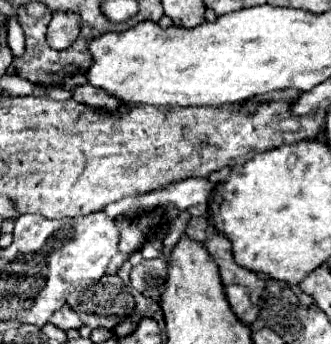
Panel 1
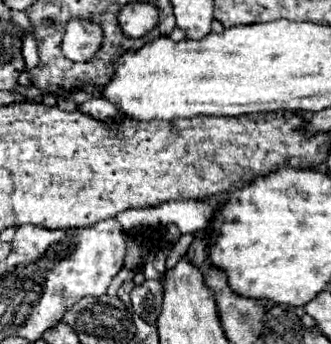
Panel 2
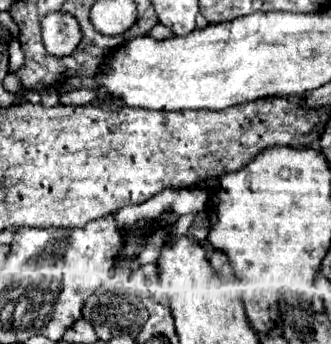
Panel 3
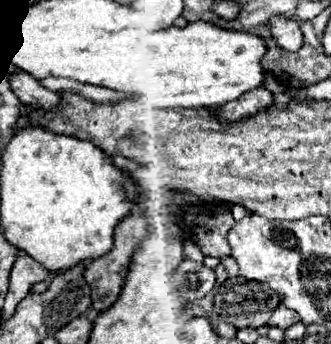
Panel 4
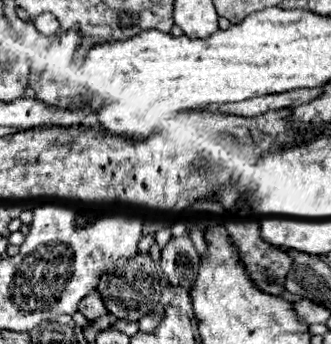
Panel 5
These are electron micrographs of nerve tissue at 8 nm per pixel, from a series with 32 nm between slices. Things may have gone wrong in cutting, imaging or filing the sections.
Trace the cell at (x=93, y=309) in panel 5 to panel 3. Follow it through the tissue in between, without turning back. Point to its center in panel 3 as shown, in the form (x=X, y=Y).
(x=82, y=333)

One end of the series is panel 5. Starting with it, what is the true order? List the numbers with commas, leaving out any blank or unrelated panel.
5, 4, 1, 2, 3

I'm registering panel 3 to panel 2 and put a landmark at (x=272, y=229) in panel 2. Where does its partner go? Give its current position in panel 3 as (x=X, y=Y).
(x=269, y=208)

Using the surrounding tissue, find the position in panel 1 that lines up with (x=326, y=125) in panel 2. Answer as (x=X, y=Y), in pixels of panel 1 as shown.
(x=320, y=100)

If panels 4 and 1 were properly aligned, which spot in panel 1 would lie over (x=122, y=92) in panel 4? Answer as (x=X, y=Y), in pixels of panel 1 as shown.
(x=224, y=103)

